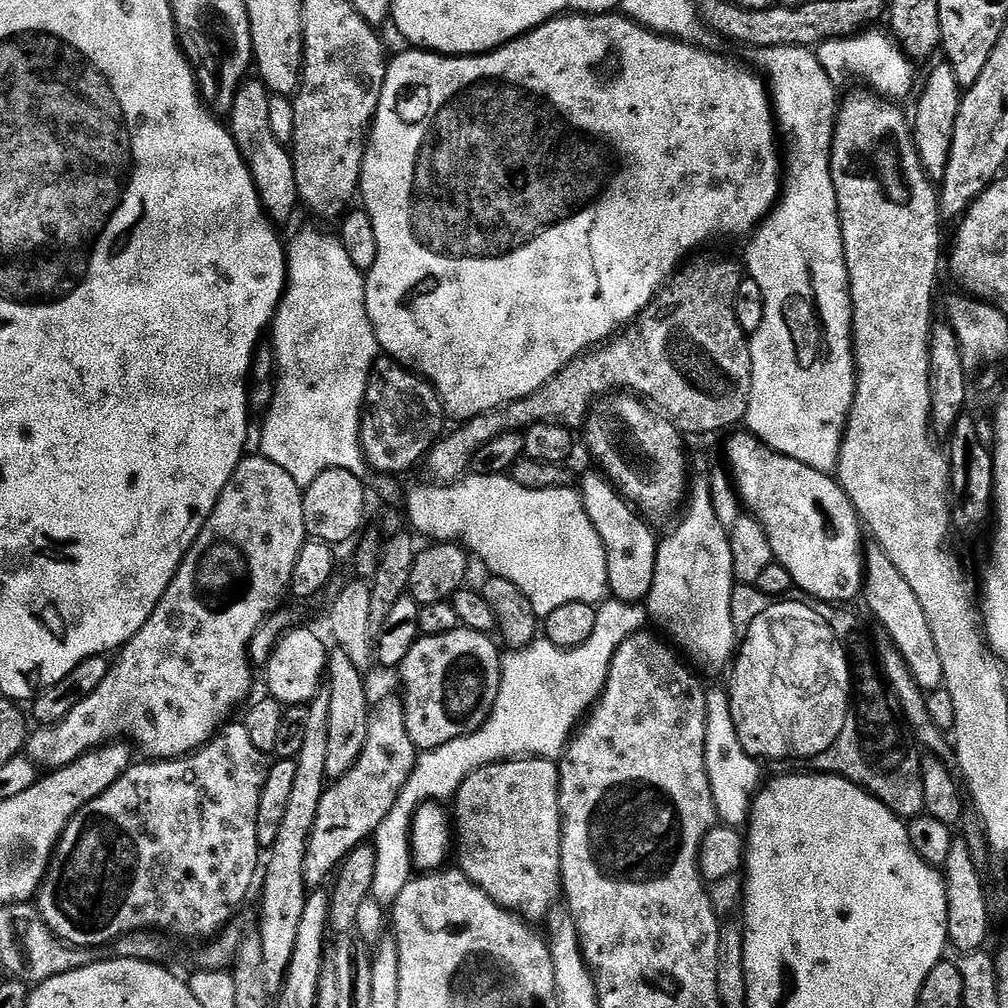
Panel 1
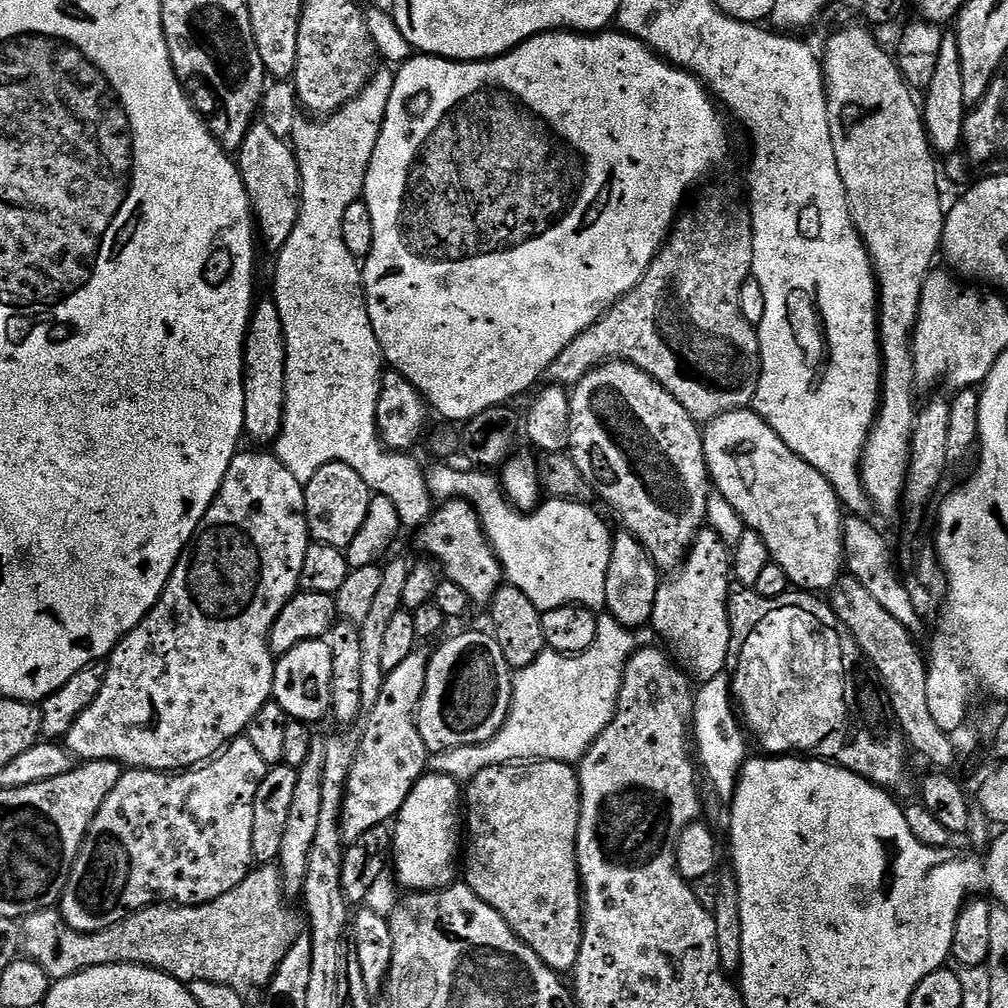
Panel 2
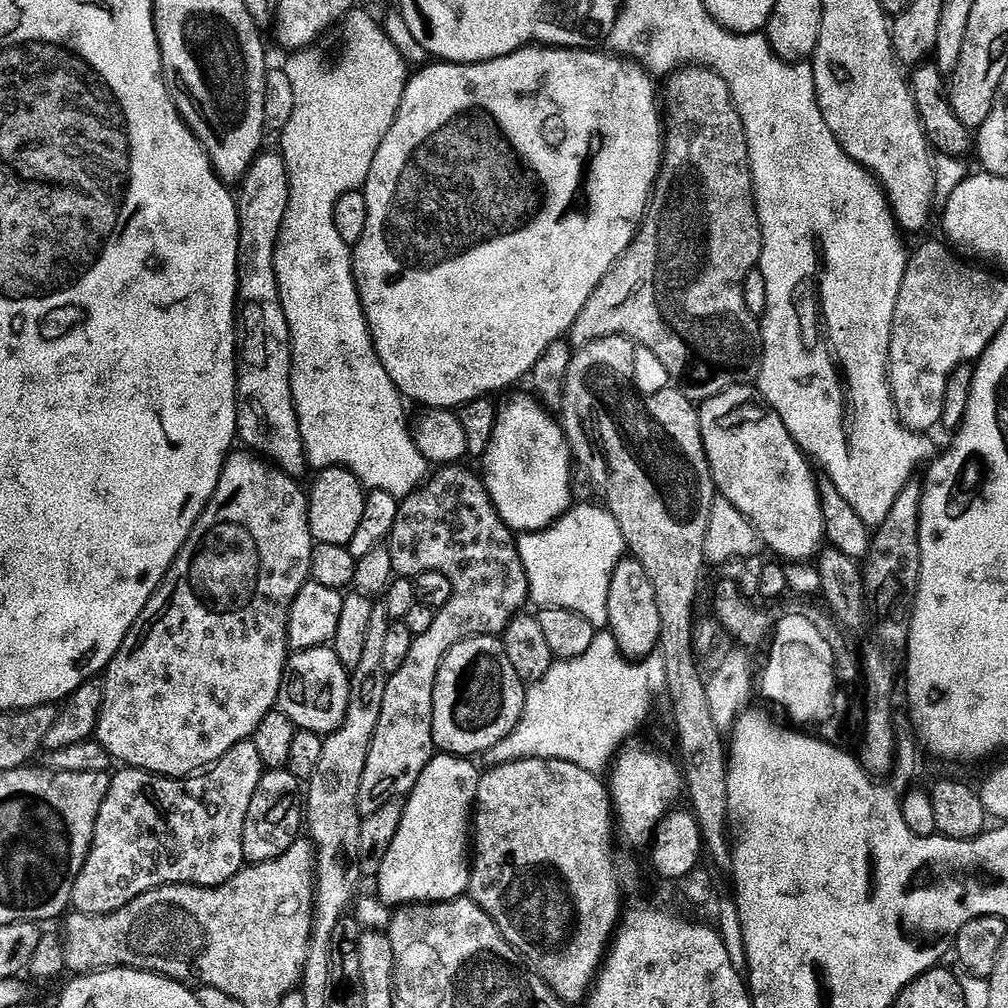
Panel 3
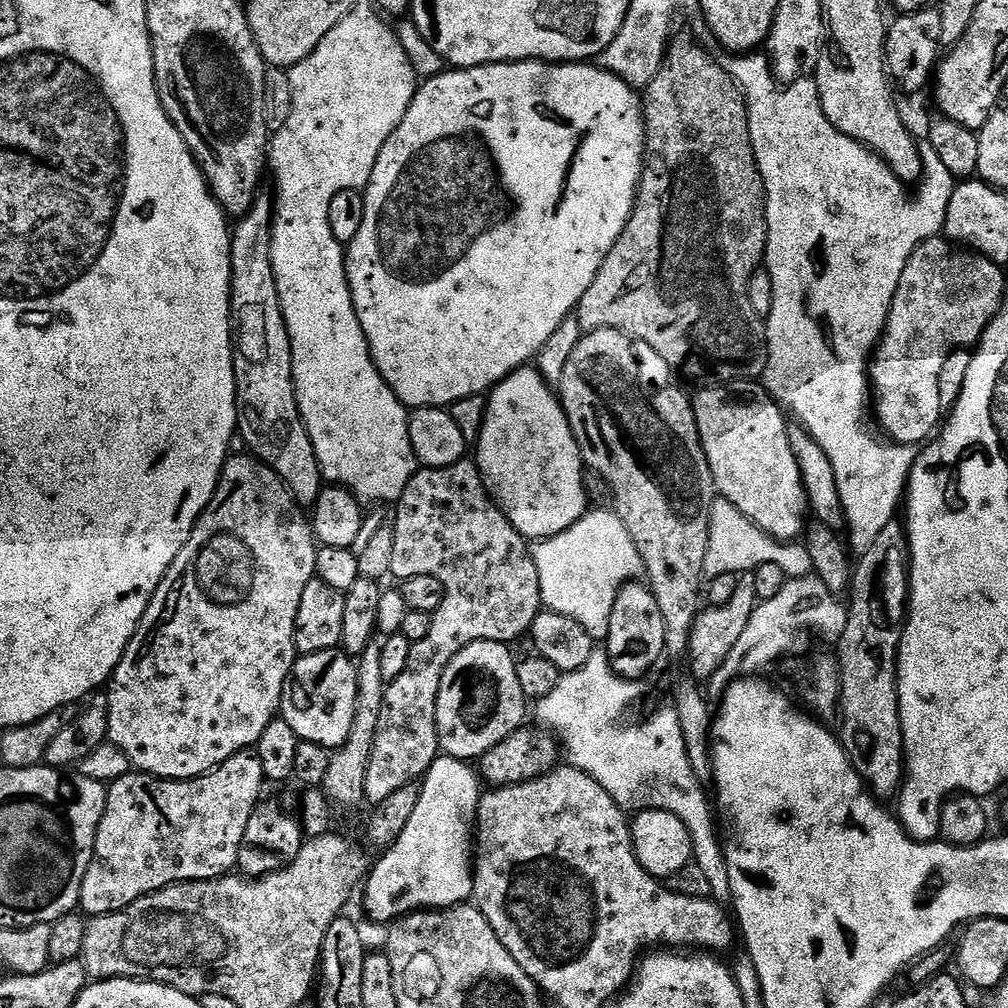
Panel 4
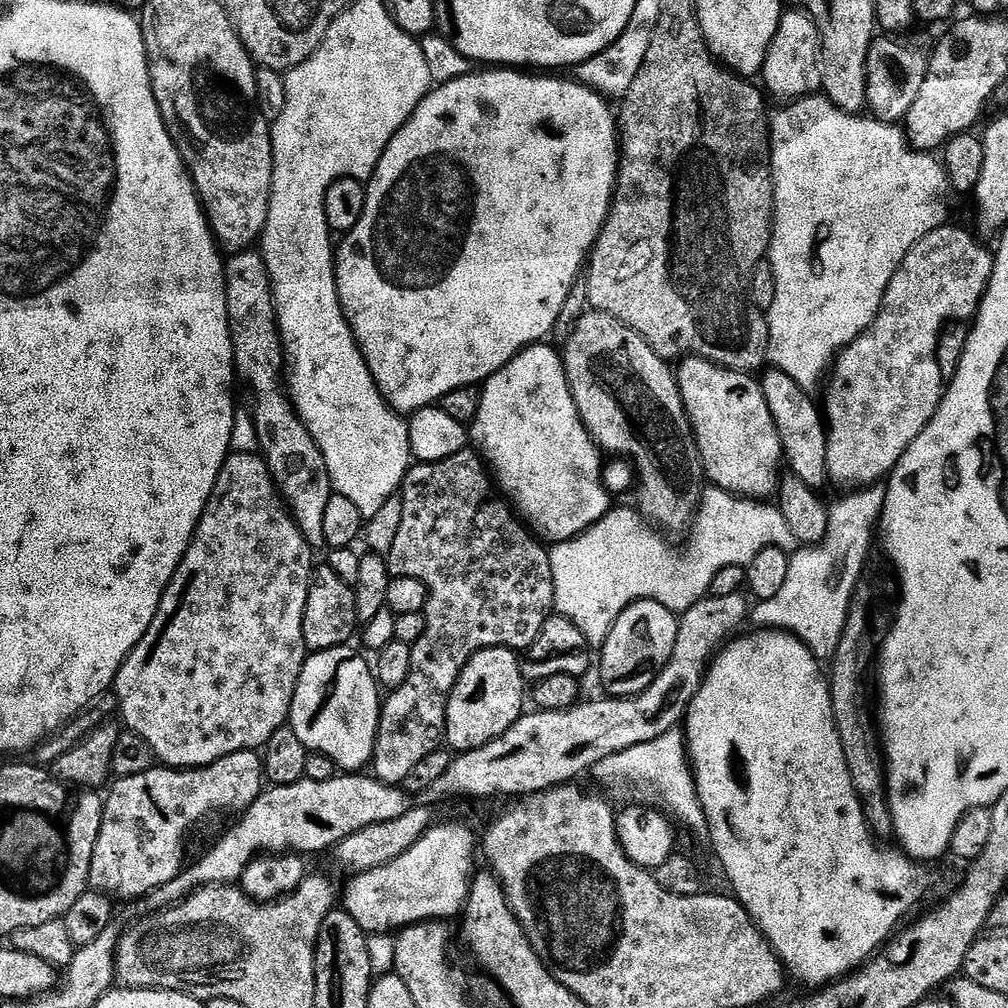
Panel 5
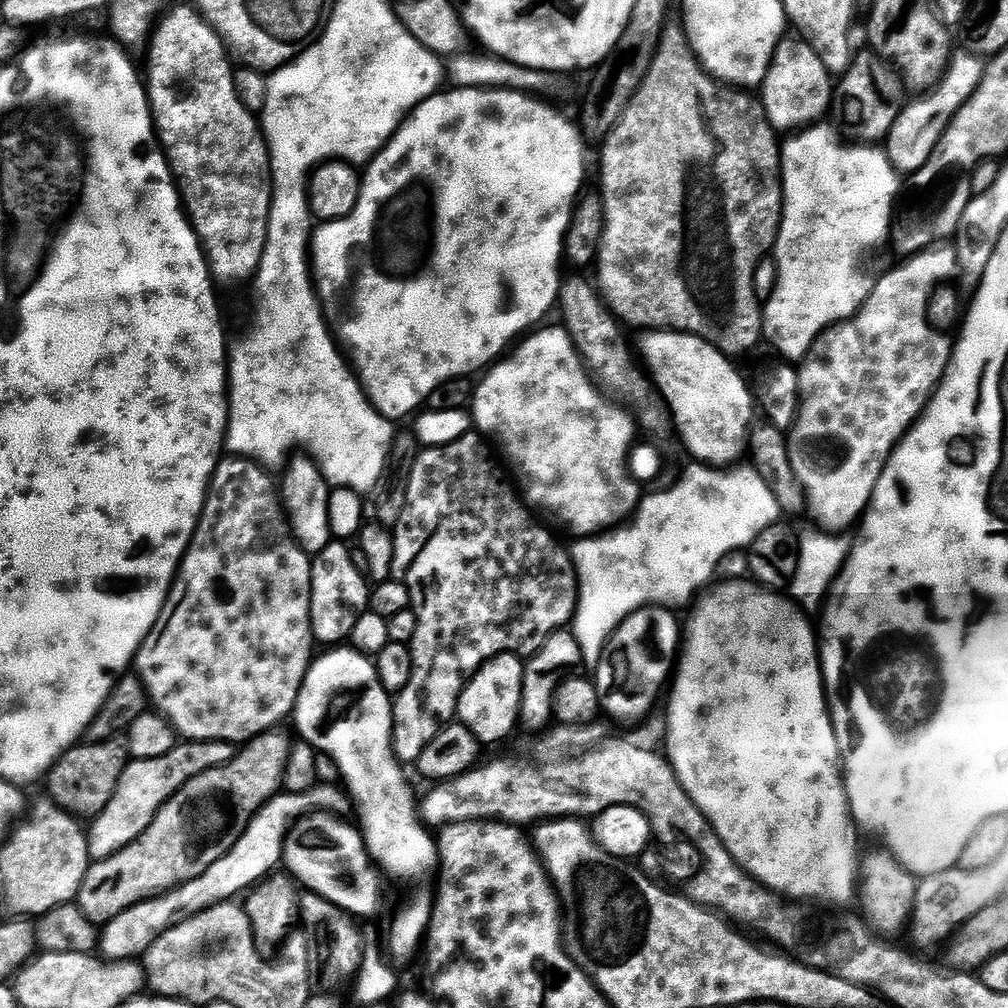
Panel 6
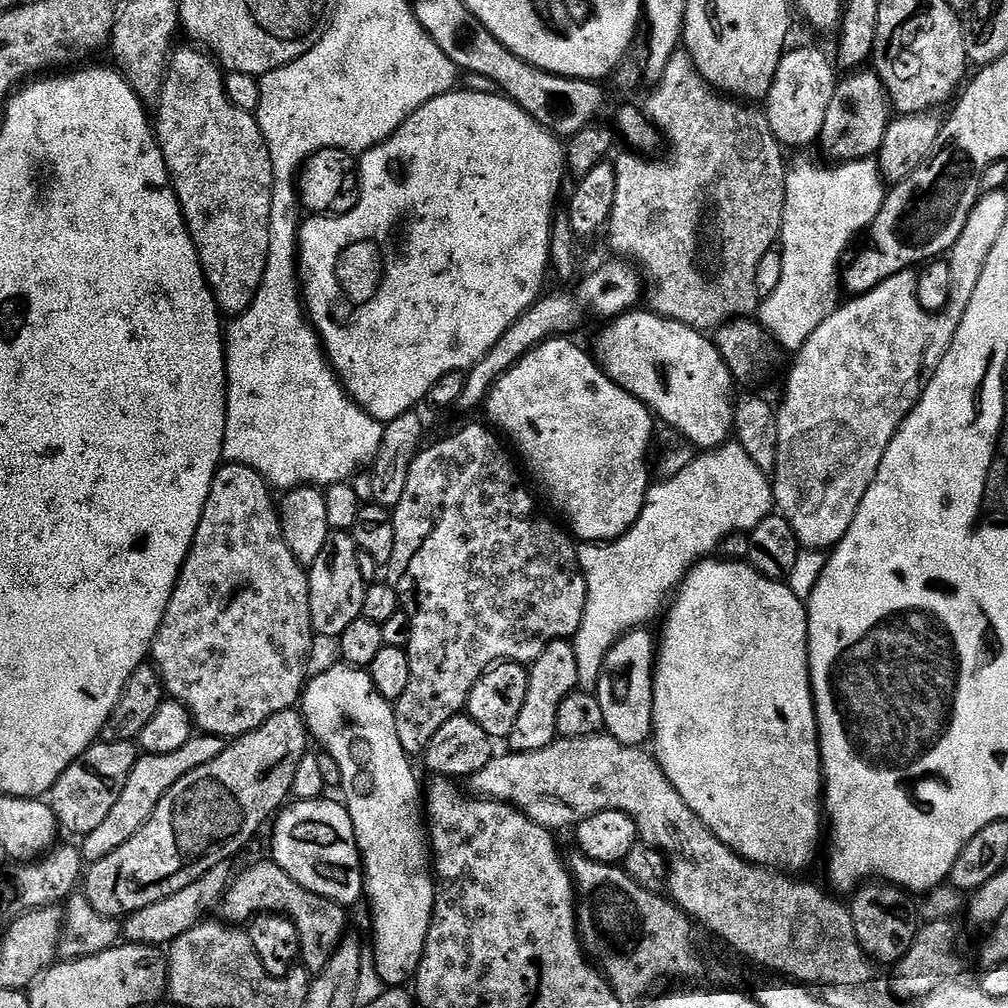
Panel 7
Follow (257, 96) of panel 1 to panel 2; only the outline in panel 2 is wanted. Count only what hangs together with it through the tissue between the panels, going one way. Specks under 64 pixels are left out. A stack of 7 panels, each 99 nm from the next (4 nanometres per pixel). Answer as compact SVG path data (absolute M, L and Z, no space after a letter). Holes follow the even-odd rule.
M253 123L238 149L238 167L248 191L248 201L252 203L259 243L263 247L265 244L272 250L279 250L286 238L290 238L300 213L300 167L293 145L274 134L265 124Z

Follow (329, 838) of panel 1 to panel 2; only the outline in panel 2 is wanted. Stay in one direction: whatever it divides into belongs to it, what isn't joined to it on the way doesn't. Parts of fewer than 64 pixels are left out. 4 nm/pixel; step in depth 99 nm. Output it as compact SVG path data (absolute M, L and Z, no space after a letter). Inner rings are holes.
M417 650L407 656L395 670L390 670L382 682L378 702L367 713L368 725L364 737L358 740L354 766L350 770L344 811L340 814L340 829L345 845L358 842L366 830L395 821L400 815L412 787L425 775L430 753L420 733L420 703L426 690L429 653Z

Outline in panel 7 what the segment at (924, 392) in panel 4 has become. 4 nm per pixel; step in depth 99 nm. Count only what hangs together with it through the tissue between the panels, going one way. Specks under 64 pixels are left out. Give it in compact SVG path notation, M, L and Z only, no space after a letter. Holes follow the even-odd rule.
M911 269L899 272L893 278L882 282L874 290L864 293L863 296L849 299L849 301L849 304L841 303L836 311L831 312L822 322L822 326L818 326L818 330L814 330L814 334L810 334L808 341L800 347L799 352L795 353L793 360L796 361L793 362L792 369L788 372L788 381L784 384L784 401L781 402L780 408L778 404L776 412L778 454L776 455L776 470L770 476L774 508L779 515L788 519L796 539L808 550L831 550L840 543L846 530L850 530L850 522L854 522L854 514L858 514L858 506L862 502L866 490L872 484L872 480L878 474L878 466L882 462L894 434L902 426L902 422L909 416L917 402L918 396L915 391L913 393L904 391L920 375L923 377L929 370L935 369L946 354L946 350L951 346L954 334L960 325L958 322L950 322L946 315L922 310L921 304L916 298L916 276Z

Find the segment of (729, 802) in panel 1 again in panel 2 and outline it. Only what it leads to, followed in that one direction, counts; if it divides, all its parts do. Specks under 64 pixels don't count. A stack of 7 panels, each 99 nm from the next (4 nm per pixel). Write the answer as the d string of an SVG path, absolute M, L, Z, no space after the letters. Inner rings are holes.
M721 674L712 680L703 681L694 696L694 744L698 749L698 760L703 771L704 768L708 771L713 786L724 802L731 801L735 796L736 782L740 778L741 768L746 763L743 735L745 736L745 733L742 731L737 709L734 707L729 677Z

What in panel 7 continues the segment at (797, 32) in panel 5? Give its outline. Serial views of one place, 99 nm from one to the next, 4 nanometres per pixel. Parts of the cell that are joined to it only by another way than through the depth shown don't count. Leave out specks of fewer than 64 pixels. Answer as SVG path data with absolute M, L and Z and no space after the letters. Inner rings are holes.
M800 48L797 52L788 50L780 59L772 89L768 92L766 115L770 130L781 145L788 147L789 144L792 148L804 148L807 144L815 145L819 141L822 122L826 122L826 110L830 110L832 91L836 89L838 83L838 76L832 73L833 61L829 57L828 60L816 48Z

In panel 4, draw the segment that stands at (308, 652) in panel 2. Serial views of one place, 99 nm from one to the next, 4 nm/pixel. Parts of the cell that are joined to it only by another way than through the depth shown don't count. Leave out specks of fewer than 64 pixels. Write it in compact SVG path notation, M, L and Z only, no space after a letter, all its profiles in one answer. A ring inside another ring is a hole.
M341 649L315 652L314 655L300 656L283 688L281 719L289 722L301 740L316 742L330 750L340 748L353 729L357 708L357 670L355 661Z

